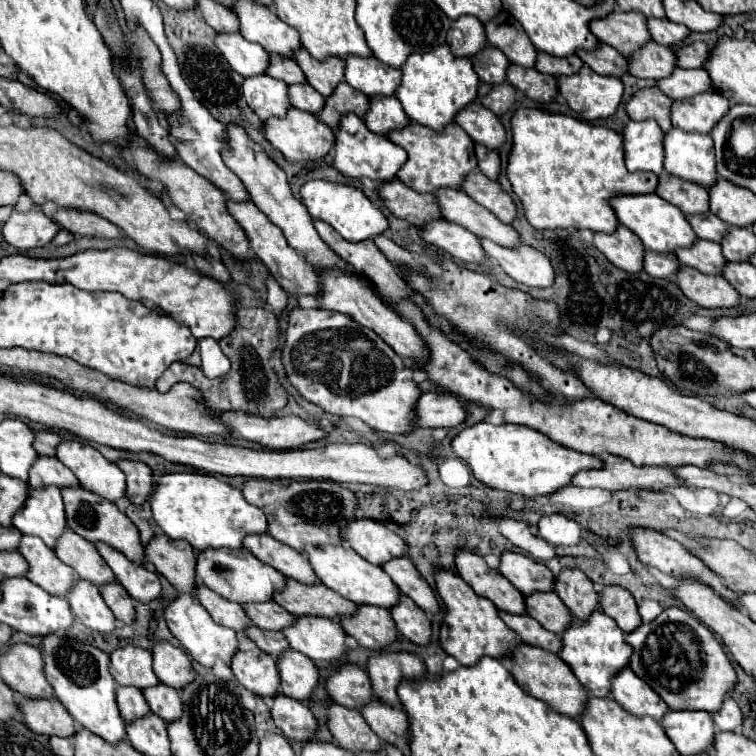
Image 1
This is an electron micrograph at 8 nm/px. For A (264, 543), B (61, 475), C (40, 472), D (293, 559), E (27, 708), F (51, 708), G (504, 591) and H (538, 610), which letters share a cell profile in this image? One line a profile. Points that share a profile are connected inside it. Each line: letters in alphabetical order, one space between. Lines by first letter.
A D
B C
E F
G
H

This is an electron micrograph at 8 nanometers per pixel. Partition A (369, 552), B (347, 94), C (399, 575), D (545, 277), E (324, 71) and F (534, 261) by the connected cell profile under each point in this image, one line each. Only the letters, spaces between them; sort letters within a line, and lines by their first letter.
A
B
C
D F
E

